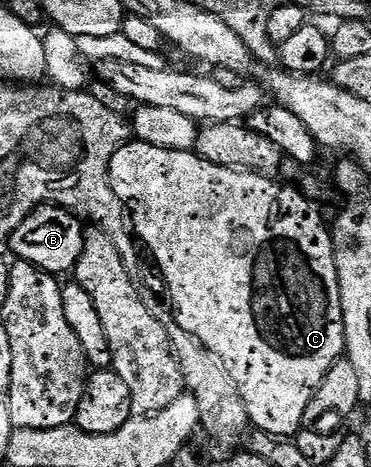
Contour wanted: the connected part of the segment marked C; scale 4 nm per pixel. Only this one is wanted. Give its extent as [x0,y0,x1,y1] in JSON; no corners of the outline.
[110,141,346,437]

